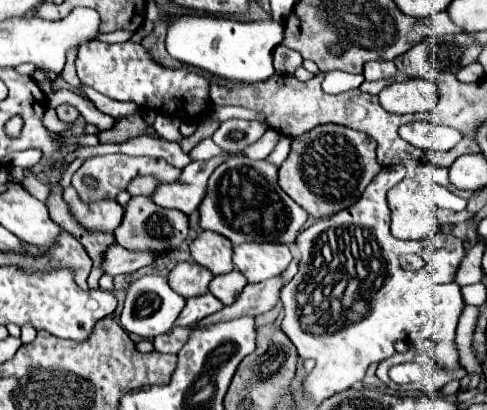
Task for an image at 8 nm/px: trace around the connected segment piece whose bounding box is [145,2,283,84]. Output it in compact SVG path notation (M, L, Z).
M147 2L147 12L145 12L147 20L159 20L165 18L169 28L167 28L167 52L183 62L183 64L191 64L197 66L205 72L211 72L213 76L219 76L223 80L233 80L233 82L243 82L243 84L253 84L253 82L263 82L267 78L271 78L271 72L275 72L273 68L273 50L281 44L283 40L283 22L237 22L237 20L229 20L229 18L213 18L213 16L181 16L181 18L169 18L165 16L155 2Z

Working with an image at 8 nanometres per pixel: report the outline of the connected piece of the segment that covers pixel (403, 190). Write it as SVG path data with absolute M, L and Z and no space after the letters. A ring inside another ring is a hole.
M411 178L395 184L387 194L387 202L391 208L391 234L395 238L423 240L439 232L433 210L419 200L419 196L415 196L415 184Z

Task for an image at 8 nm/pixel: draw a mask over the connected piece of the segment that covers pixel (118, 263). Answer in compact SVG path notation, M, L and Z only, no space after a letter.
M111 244L103 252L103 272L109 276L131 274L143 266L149 266L157 256L153 252L129 252L119 244Z

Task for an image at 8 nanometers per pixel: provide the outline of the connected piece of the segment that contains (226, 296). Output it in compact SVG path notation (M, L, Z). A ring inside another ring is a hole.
M233 270L227 274L213 276L213 280L209 282L209 292L215 298L219 298L223 304L233 304L235 298L245 288L245 284L247 284L247 278L243 278L243 274L239 274L239 270Z

